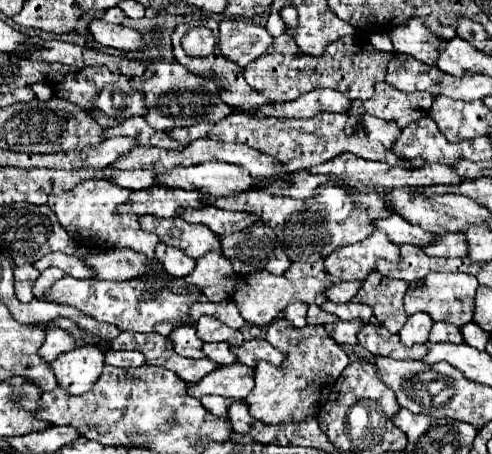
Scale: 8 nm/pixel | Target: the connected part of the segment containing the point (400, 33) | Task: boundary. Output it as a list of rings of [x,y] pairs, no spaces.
[[[406,21],[404,25],[398,25],[396,29],[392,29],[390,39],[394,43],[394,51],[412,55],[426,65],[434,65],[438,49],[444,47],[444,41],[432,37],[428,29],[420,25],[420,21]]]

